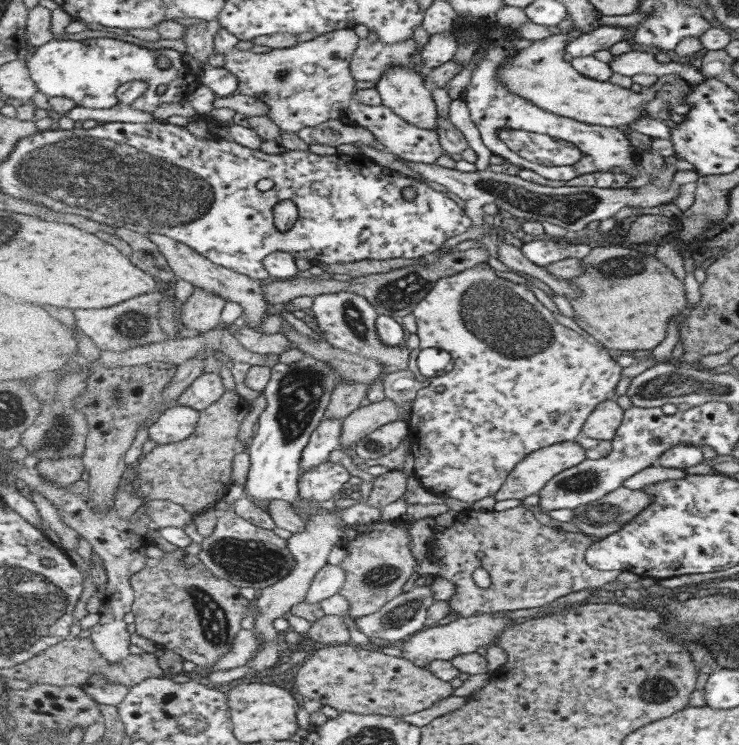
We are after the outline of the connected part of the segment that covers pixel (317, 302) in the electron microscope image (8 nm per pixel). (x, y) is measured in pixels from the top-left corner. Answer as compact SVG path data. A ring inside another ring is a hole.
M337 292L333 294L321 294L314 297L312 304L316 326L323 333L323 337L337 349L343 349L347 353L357 353L365 357L375 358L383 363L383 374L377 381L383 381L389 372L409 369L412 351L405 344L389 346L381 340L376 323L380 316L375 306L365 296L355 292Z

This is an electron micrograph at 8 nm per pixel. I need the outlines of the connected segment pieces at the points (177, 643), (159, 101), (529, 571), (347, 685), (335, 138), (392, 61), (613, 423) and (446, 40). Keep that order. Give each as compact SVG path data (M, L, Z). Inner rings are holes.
M184 548L165 552L165 558L149 557L147 566L132 578L132 585L136 591L136 601L132 606L135 615L132 629L155 642L157 647L175 651L184 660L189 660L197 668L203 669L213 667L233 650L233 644L237 634L243 630L243 620L252 602L243 597L238 586L213 574L198 555L191 555Z
M98 37L85 40L53 39L37 47L27 61L33 80L43 94L51 98L70 98L78 106L85 108L113 108L121 104L117 96L117 90L121 85L131 80L145 80L149 83L147 92L131 106L151 113L165 103L185 100L202 84L201 78L193 74L189 65L183 62L182 55L171 48L149 49L115 38ZM161 56L171 61L166 69L157 66L157 58ZM161 86L166 86L166 91L162 94L159 92Z
M519 505L518 507L513 507L510 509L506 509L504 511L475 511L469 510L459 515L459 517L453 522L453 524L442 531L438 531L434 529L433 542L431 542L427 547L427 558L432 563L437 563L441 570L439 570L439 574L436 576L440 578L445 578L447 580L452 581L455 584L455 593L451 598L449 598L449 612L454 614L457 618L459 617L469 617L475 616L479 614L489 614L493 612L504 612L507 610L523 610L523 608L539 608L539 606L545 606L545 604L551 604L551 602L555 602L555 600L559 600L559 598L563 598L563 596L567 596L567 594L571 594L571 592L579 592L579 590L585 590L585 588L600 588L603 584L607 584L607 582L613 582L615 573L612 571L603 571L597 570L597 568L593 568L593 566L589 566L588 560L586 558L586 554L590 546L595 542L595 538L591 535L587 535L587 533L575 533L575 532L565 532L565 530L561 530L555 527L545 526L545 524L541 524L535 516L533 516L533 512L531 510L527 510L525 505ZM482 551L485 556L482 559L477 558L477 552ZM477 568L484 568L488 571L488 574L491 578L491 585L487 588L480 588L475 584L475 580L473 580L473 572L477 570Z
M327 645L305 659L295 677L295 685L303 697L316 699L337 711L359 714L409 716L431 708L453 694L453 684L440 680L430 670L421 669L404 657L395 658L363 646Z
M333 119L317 126L307 126L296 133L299 133L299 137L303 138L309 146L317 143L339 147L357 142L371 145L379 151L390 152L370 130L353 123L344 123L341 119Z
M365 37L360 40L360 48L357 52L353 53L351 64L353 78L377 85L381 76L391 66L403 66L403 68L411 68L419 74L424 74L424 70L417 68L413 62L413 56L419 50L421 46L413 37L395 43L387 43L379 38L369 42Z
M609 399L601 402L585 422L582 435L589 438L611 441L623 424L623 408Z
M454 31L430 35L420 51L421 62L426 72L451 60L456 46Z

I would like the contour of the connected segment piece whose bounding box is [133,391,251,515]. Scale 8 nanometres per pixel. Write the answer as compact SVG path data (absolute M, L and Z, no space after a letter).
M225 391L221 400L200 411L201 418L195 432L181 442L156 445L136 463L138 477L133 485L144 501L169 498L189 512L197 514L226 498L232 486L231 470L237 454L246 452L248 442L239 441L239 430L245 416L251 412L251 403L236 391Z

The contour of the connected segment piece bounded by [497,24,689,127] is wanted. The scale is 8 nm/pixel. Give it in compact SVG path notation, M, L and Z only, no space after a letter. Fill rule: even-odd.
M568 24L563 33L559 33L521 50L521 54L513 62L505 62L499 70L499 78L511 91L529 99L535 105L573 118L579 122L586 122L597 126L617 127L635 124L643 116L649 116L657 121L665 120L671 114L665 106L685 102L685 94L689 94L689 83L681 80L678 74L665 74L659 76L649 91L633 92L629 88L622 88L619 84L601 82L581 74L572 65L566 62L567 44L572 37L578 35L578 30Z

